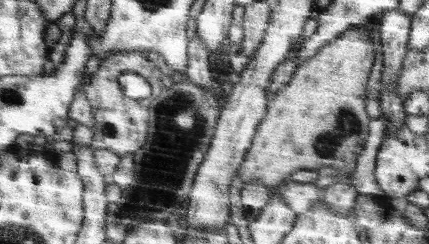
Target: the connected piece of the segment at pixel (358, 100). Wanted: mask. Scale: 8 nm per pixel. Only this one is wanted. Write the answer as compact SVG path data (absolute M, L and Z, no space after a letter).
M374 23L357 25L345 30L336 40L325 44L306 62L297 66L291 81L283 86L269 101L267 114L259 125L251 148L238 170L244 183L260 181L264 186L274 190L292 173L300 170L316 170L330 166L340 172L353 173L356 158L364 148L364 140L368 138L368 114L366 114L366 84L368 74L374 64L374 45L370 30Z

